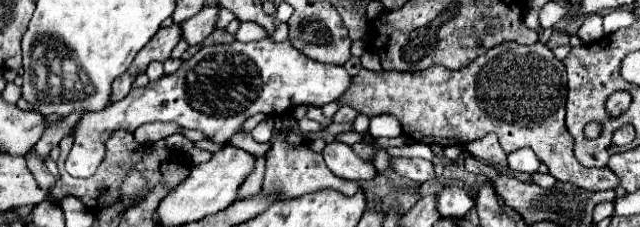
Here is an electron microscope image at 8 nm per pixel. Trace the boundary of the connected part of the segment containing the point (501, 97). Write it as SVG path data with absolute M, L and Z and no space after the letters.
M504 42L500 46L494 46L488 50L488 54L476 58L462 70L448 70L444 66L430 66L422 72L370 72L360 70L358 76L354 76L352 86L344 96L338 98L338 104L348 104L356 108L360 114L366 116L378 116L378 114L392 114L400 120L404 136L422 142L422 144L440 144L440 146L462 146L466 142L478 140L490 132L498 136L500 146L506 154L516 152L518 148L532 148L534 154L544 162L550 170L550 174L560 182L570 182L574 186L580 186L584 190L610 190L620 184L620 180L612 174L608 168L584 168L576 162L576 156L572 154L572 136L568 130L564 130L564 102L566 102L566 74L564 64L550 52L548 46L542 42L522 46L516 42Z

